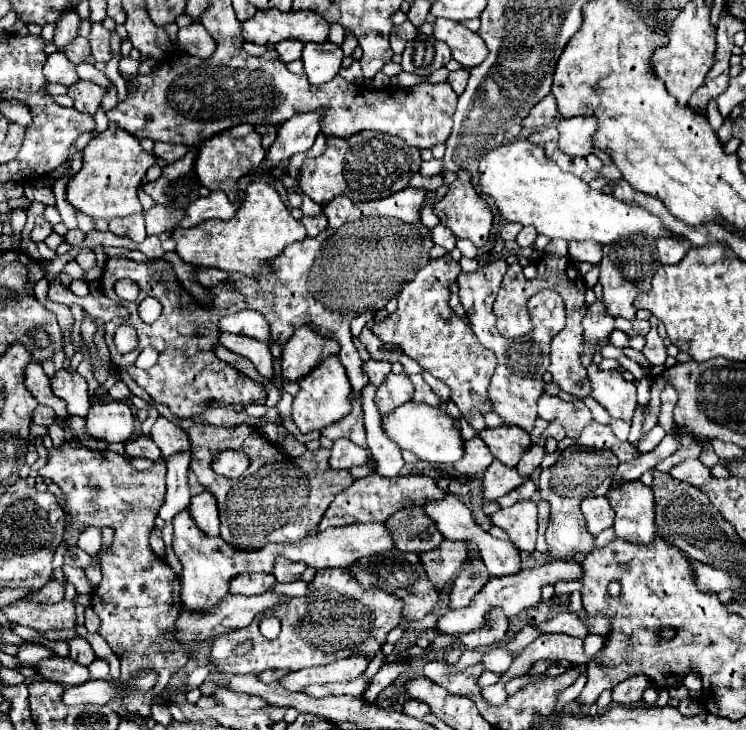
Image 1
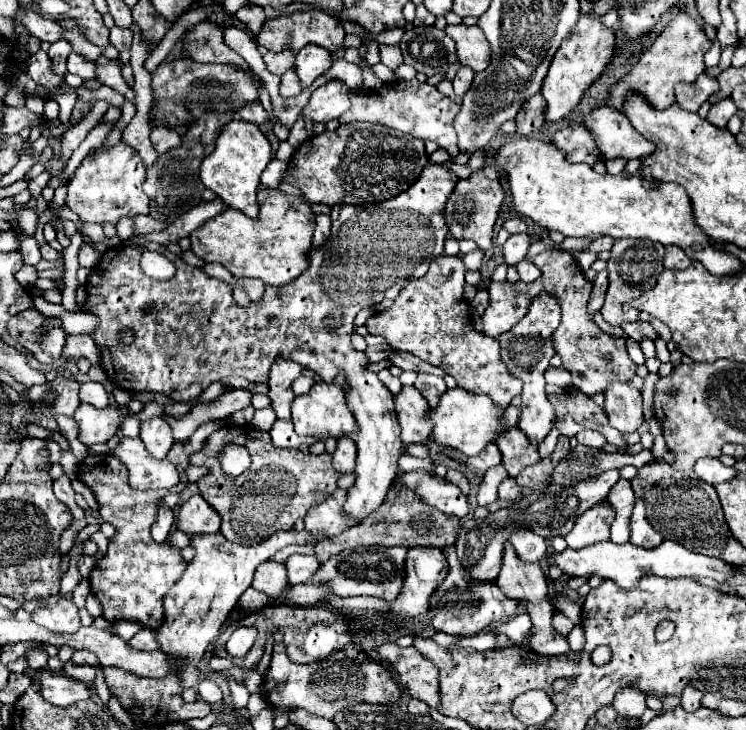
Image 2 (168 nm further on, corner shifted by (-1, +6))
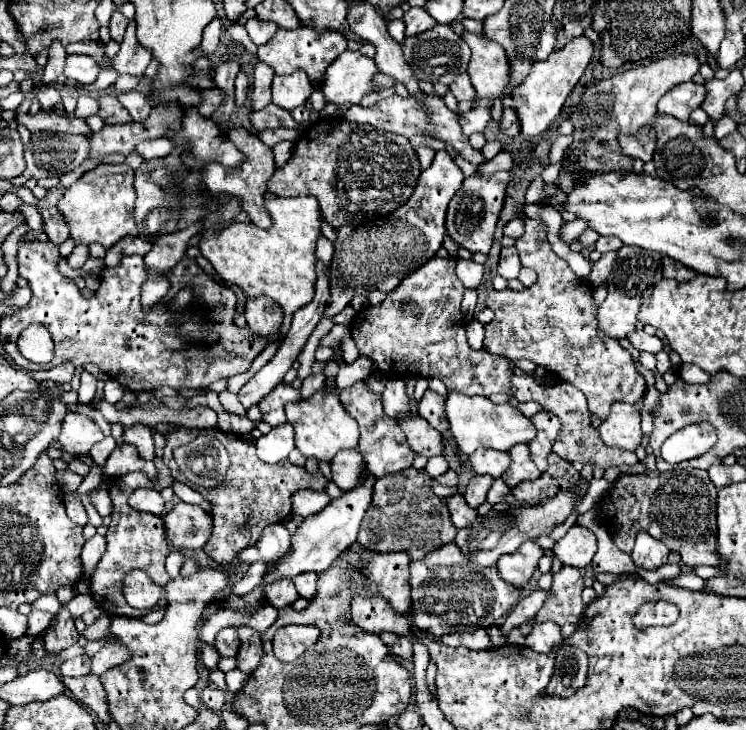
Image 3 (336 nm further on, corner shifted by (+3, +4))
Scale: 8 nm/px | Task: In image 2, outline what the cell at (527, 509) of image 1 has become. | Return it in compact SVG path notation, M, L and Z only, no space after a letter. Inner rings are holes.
M515 529L515 533L511 533L511 537L509 537L509 543L515 547L517 555L523 561L533 561L535 563L535 561L541 561L547 553L545 539L535 535L529 529Z

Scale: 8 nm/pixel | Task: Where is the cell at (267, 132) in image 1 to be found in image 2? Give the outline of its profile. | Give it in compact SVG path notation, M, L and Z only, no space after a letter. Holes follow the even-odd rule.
M251 103L249 107L243 105L243 107L239 109L239 117L241 117L243 121L247 121L247 123L255 123L255 125L259 125L259 127L263 127L263 125L269 121L267 111L265 111L259 103Z

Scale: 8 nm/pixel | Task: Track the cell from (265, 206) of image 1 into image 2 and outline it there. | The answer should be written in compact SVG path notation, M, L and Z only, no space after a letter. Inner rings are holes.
M259 187L259 215L255 219L227 207L189 235L191 251L205 263L217 261L237 277L255 277L269 285L285 285L307 269L307 253L315 229L315 213L309 201L283 193L281 189Z

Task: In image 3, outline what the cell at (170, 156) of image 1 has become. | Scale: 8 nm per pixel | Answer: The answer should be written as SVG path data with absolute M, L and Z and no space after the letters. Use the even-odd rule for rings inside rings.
M159 137L159 139L149 139L149 141L143 141L137 145L137 153L143 157L143 159L155 159L155 157L163 157L163 155L169 155L169 151L173 151L175 145L167 139L167 137Z

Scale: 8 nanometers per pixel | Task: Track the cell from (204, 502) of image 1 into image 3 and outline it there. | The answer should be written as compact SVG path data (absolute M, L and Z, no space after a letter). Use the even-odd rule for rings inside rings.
M181 501L165 515L165 531L177 551L201 549L211 535L211 515L197 505Z

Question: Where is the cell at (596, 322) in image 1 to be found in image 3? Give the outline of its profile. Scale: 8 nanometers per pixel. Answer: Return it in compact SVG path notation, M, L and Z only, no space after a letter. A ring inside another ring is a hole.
M609 251L609 253L603 253L603 257L601 257L599 261L593 263L591 277L589 277L589 281L591 281L593 287L597 287L601 281L607 279L607 275L611 273L611 267L613 267L615 257L617 257L617 253L615 253L615 251Z

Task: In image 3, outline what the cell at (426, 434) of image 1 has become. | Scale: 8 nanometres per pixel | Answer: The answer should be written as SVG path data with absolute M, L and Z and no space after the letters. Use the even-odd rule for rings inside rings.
M449 393L447 395L447 419L449 419L449 431L453 433L459 449L467 455L475 453L479 447L489 447L497 451L509 451L513 445L519 443L531 443L535 437L535 425L531 419L521 415L517 407L503 403L495 405L487 397L467 397L461 393Z

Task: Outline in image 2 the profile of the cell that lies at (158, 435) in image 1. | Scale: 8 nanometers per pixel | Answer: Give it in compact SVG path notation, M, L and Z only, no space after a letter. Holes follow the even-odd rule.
M155 415L155 417L147 419L147 421L143 421L139 437L143 439L143 443L149 449L149 453L153 457L157 457L157 459L165 459L165 455L173 447L171 427L161 415Z

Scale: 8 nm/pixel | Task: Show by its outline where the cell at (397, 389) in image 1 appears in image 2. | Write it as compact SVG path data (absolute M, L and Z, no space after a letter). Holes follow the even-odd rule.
M405 385L393 395L393 401L403 443L423 443L429 439L431 423L427 421L427 401L423 395L413 385Z

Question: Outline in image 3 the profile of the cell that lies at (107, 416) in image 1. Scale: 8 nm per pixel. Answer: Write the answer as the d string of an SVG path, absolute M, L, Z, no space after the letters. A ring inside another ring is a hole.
M67 413L63 419L63 429L59 435L61 449L69 455L89 453L89 449L103 439L101 429L87 417L79 413Z

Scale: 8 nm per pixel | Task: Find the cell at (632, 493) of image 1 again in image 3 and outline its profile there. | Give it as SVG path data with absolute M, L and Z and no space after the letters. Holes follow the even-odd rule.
M641 531L637 535L631 559L639 569L651 571L651 569L663 567L667 563L667 555L669 555L669 549L667 549L665 543L659 543L659 539Z

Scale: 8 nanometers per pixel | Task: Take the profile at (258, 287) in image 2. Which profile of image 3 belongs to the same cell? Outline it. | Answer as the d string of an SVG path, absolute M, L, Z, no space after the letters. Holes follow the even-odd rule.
M251 297L245 305L245 319L253 335L269 339L279 333L283 321L283 309L267 297Z

